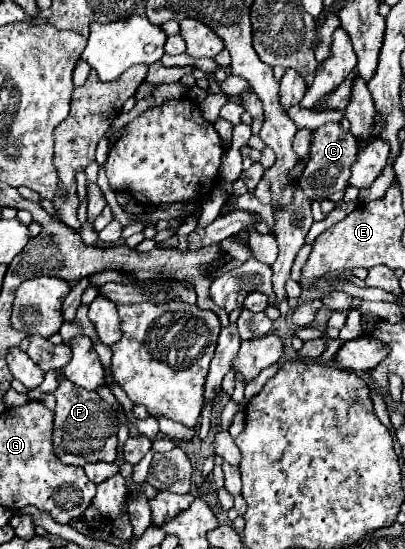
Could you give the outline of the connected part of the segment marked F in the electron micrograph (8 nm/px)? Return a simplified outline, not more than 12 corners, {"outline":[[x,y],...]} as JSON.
{"outline":[[62,379],[54,453],[116,461],[118,419],[96,391]]}

